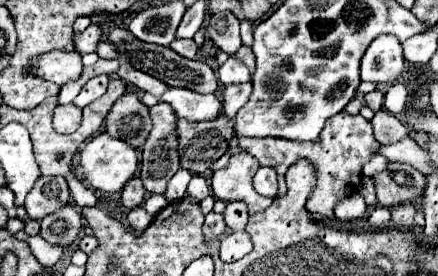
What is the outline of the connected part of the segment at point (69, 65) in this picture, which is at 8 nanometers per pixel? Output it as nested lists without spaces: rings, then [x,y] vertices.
[[[54,50],[36,58],[30,64],[28,72],[54,84],[66,84],[70,80],[76,80],[82,74],[82,60],[76,50],[74,52]]]

